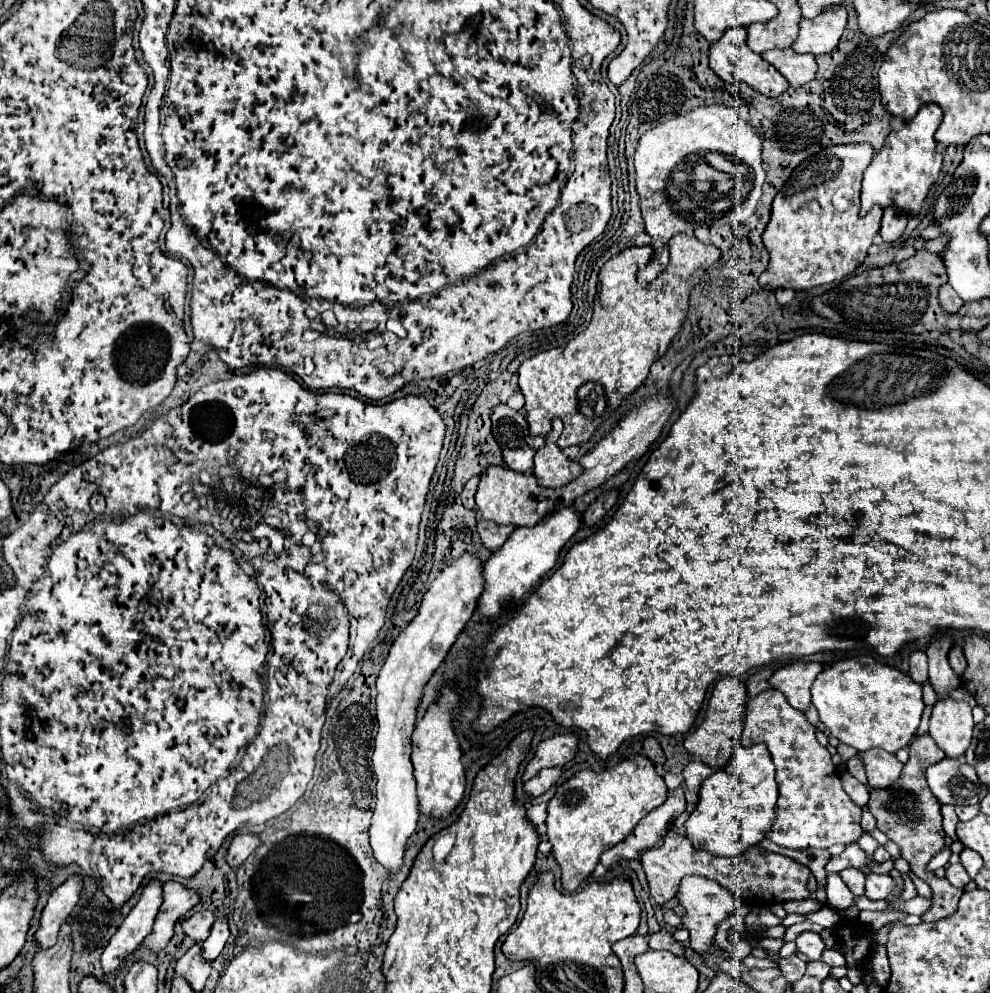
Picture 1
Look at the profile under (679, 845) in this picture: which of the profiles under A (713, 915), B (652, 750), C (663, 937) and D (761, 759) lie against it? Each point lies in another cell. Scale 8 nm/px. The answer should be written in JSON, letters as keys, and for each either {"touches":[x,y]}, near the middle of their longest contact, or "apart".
{"A":{"touches":[708,879]},"B":"apart","C":"apart","D":{"touches":[716,855]}}

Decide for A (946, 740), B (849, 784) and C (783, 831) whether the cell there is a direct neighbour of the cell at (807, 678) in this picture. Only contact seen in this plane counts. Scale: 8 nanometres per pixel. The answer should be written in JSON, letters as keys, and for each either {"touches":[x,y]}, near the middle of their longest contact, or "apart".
{"A":"apart","B":"apart","C":{"touches":[786,699]}}

